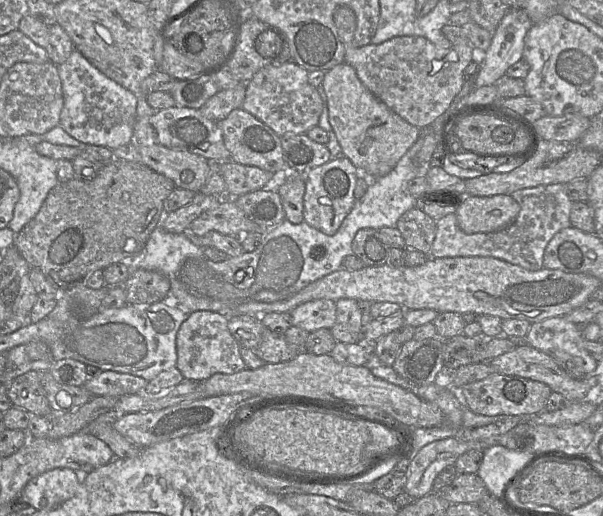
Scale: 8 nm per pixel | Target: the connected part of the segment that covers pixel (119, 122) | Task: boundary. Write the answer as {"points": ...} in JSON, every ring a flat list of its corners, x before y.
{"points":[[77,49,57,66,64,97,60,126,70,136,88,145,114,150,132,142,137,120,137,96,105,76]]}

